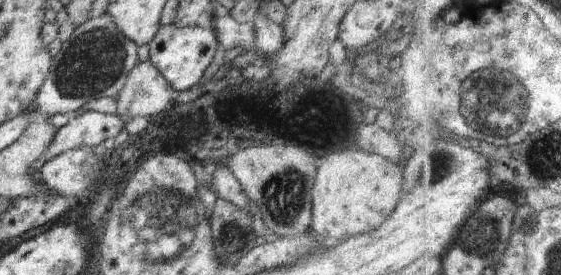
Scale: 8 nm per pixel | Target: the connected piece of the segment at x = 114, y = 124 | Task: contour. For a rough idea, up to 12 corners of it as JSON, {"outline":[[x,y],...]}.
{"outline":[[87,111],[57,129],[40,163],[118,139],[124,122]]}

